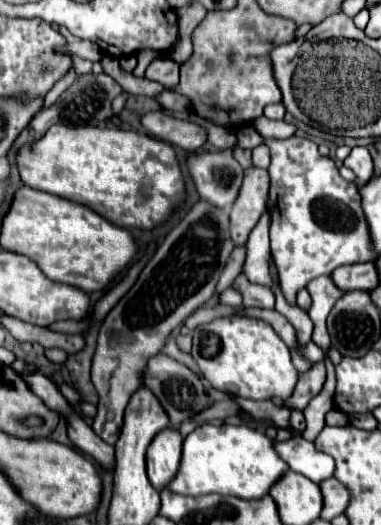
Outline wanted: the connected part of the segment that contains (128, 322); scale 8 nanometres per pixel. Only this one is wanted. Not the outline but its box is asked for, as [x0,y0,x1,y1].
[91,201,233,443]

